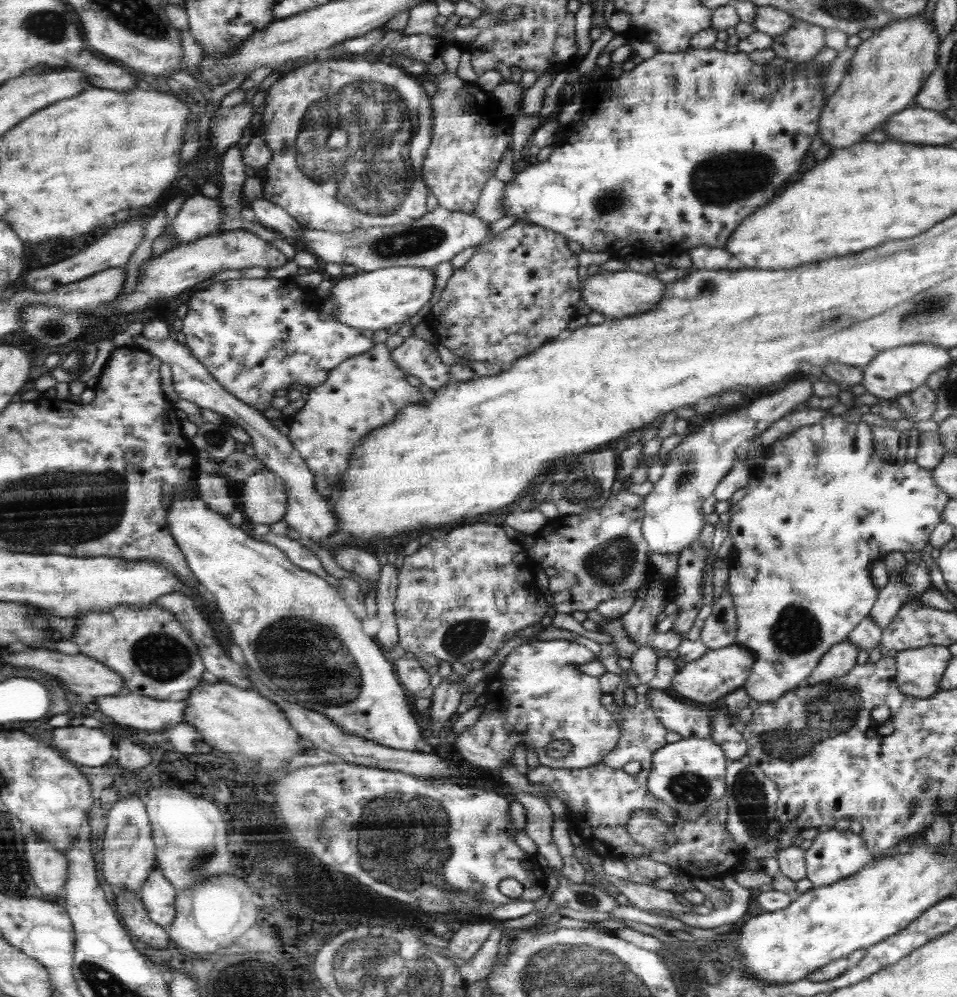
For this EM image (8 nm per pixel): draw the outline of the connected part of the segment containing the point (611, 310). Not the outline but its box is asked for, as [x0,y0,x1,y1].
[584,268,667,319]

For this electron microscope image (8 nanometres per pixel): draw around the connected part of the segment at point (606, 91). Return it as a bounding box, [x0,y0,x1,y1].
[504,46,827,260]

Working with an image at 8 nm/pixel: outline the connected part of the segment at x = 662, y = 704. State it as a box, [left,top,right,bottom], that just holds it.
[646,688,713,737]

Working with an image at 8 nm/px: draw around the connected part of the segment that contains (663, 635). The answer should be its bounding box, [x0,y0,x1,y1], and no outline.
[621,581,687,650]

